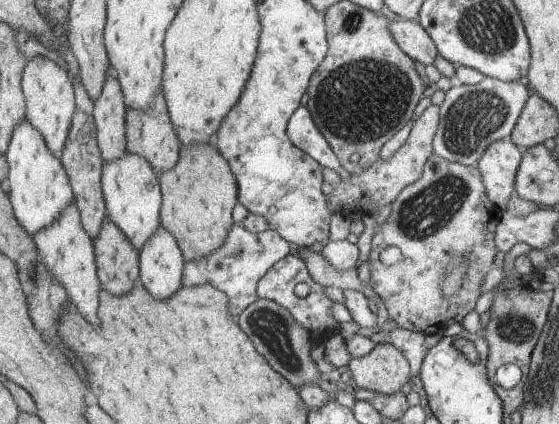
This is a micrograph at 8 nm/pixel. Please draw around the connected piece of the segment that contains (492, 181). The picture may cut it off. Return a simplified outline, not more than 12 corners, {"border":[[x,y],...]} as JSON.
{"border":[[512,139],[477,166],[489,200],[503,212],[517,193],[523,157]]}

